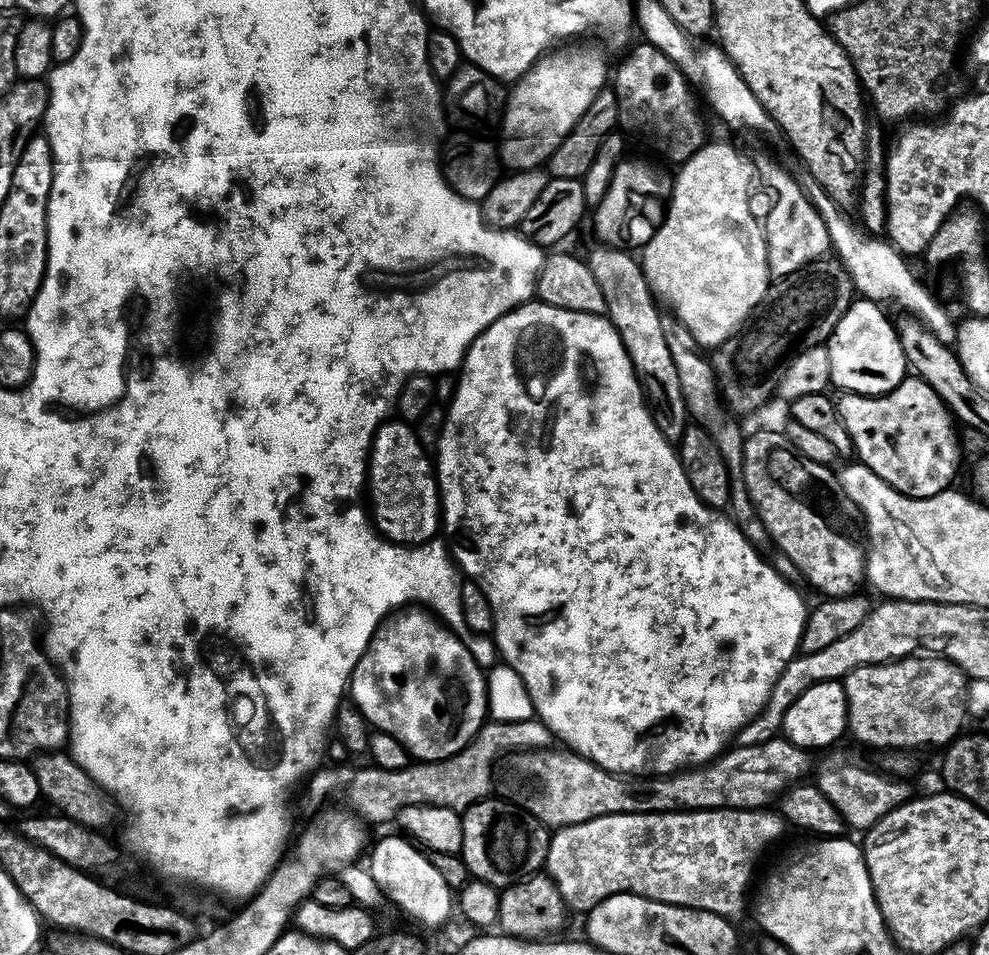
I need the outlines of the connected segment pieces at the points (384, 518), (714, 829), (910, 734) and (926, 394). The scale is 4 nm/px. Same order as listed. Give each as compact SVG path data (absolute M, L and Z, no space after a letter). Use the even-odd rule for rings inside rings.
M384 423L376 431L370 457L370 508L381 536L394 544L428 546L440 528L442 493L433 457L428 457L411 423Z
M720 808L716 812L603 816L585 824L559 829L552 837L552 849L548 852L546 868L564 895L565 903L572 910L591 910L610 898L630 894L670 906L709 912L723 920L736 922L744 908L746 912L754 870L762 854L783 834L784 828L786 822L781 815L763 809L739 812L733 808Z
M905 658L890 664L876 664L873 668L854 670L843 681L848 695L848 727L851 735L857 736L864 744L880 748L883 744L892 750L912 750L915 744L949 745L961 735L960 727L964 719L969 719L968 685L969 677L964 671L943 658L928 658L932 660L916 660L920 658Z
M919 378L903 380L892 392L884 396L854 396L844 394L839 397L840 421L852 439L852 447L859 463L865 464L878 478L882 478L894 490L898 490L911 500L934 498L949 491L960 472L960 440L956 437L957 421L936 391Z

